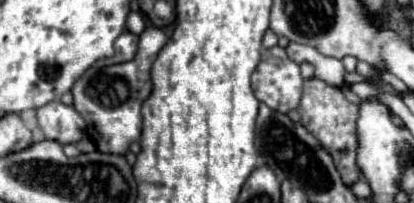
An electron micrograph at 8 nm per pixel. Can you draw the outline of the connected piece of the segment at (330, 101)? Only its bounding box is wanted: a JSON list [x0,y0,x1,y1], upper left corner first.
[299,78,361,186]

